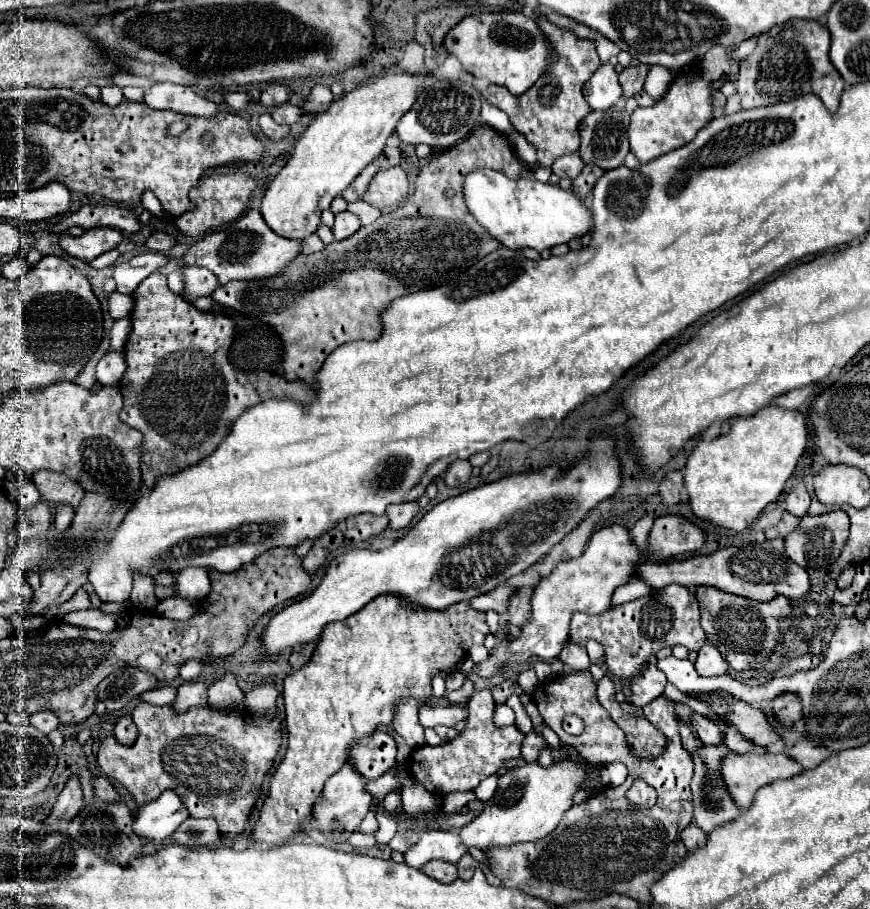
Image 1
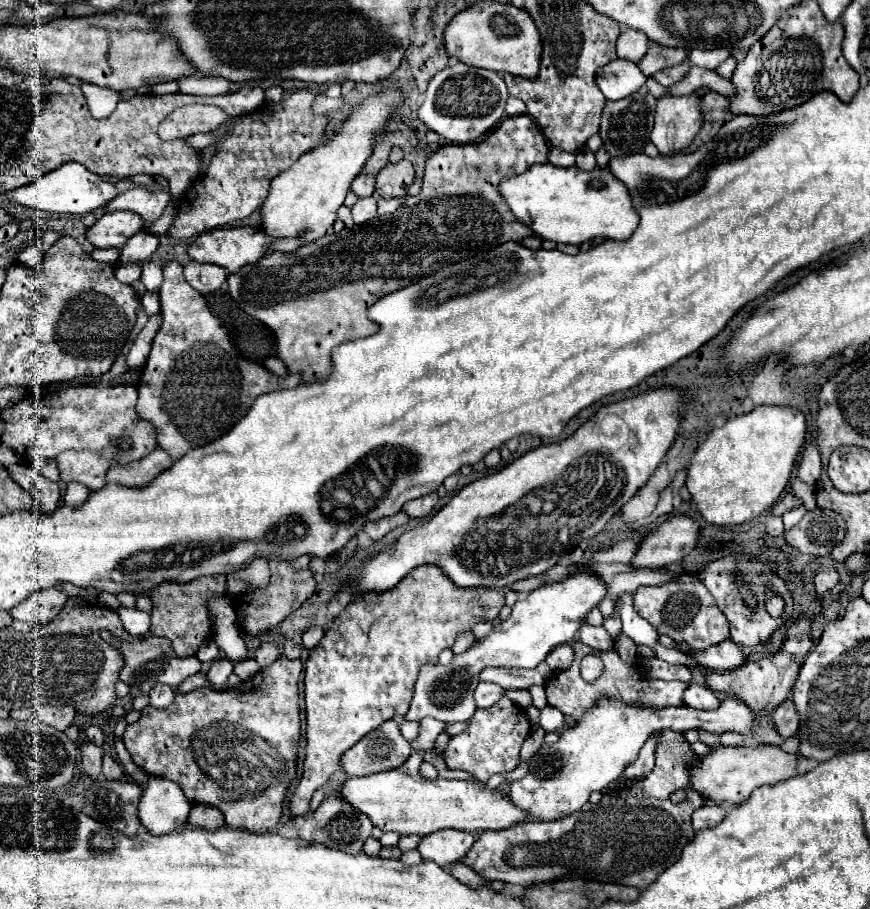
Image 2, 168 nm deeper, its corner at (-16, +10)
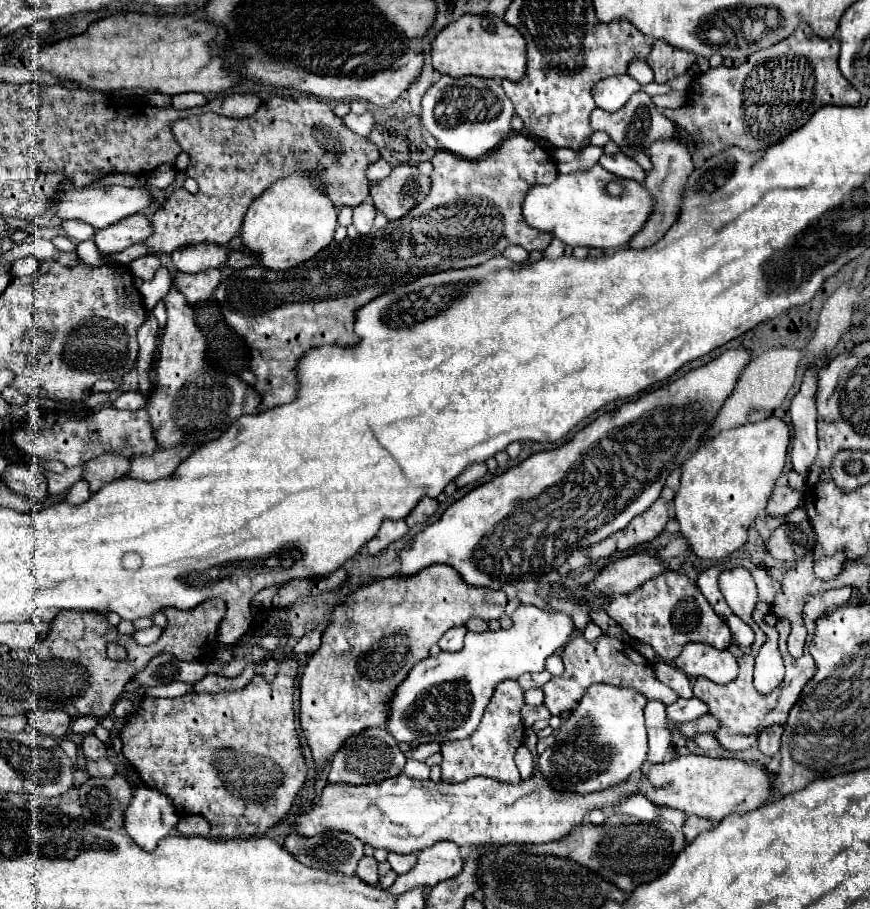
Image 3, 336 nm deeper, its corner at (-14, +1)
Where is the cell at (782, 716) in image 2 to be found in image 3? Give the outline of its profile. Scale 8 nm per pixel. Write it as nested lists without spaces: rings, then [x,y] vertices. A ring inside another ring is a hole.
[[[774,725],[770,729],[764,729],[760,735],[758,735],[758,749],[768,755],[768,757],[774,757],[780,749],[780,737],[782,737],[782,727]]]

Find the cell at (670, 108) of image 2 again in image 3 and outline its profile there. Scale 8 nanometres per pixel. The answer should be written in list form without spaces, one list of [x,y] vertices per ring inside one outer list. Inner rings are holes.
[[[676,139],[654,141],[650,145],[650,161],[652,161],[652,169],[646,175],[644,185],[654,195],[654,213],[650,215],[644,229],[630,239],[630,243],[628,243],[630,249],[644,249],[648,245],[656,245],[656,241],[660,241],[666,235],[670,225],[674,225],[678,221],[682,195],[684,195],[684,185],[686,185],[690,173],[694,171],[694,163],[692,163],[692,157],[688,153],[688,147],[680,141],[676,141]]]

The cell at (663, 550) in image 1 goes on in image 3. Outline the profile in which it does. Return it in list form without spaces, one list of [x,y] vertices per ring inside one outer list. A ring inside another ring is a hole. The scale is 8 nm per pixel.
[[[640,553],[640,555],[628,555],[618,561],[608,563],[600,575],[590,581],[590,589],[594,593],[602,593],[606,597],[614,597],[620,593],[632,593],[648,579],[654,579],[656,575],[664,573],[666,567],[662,565],[662,559],[654,553]]]

